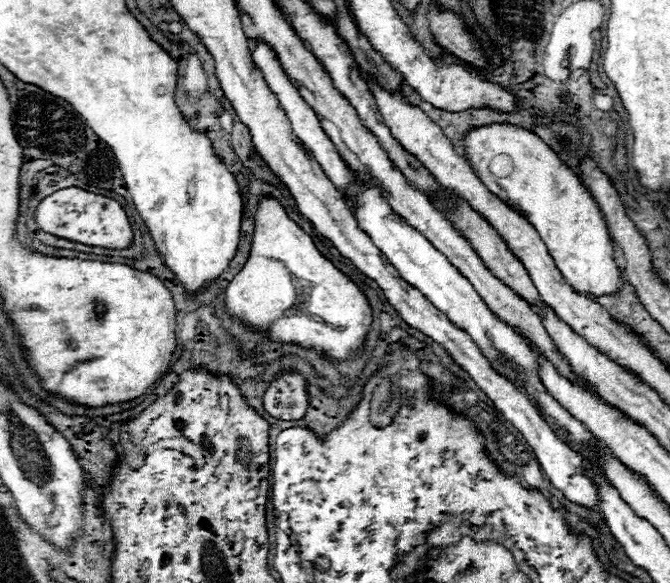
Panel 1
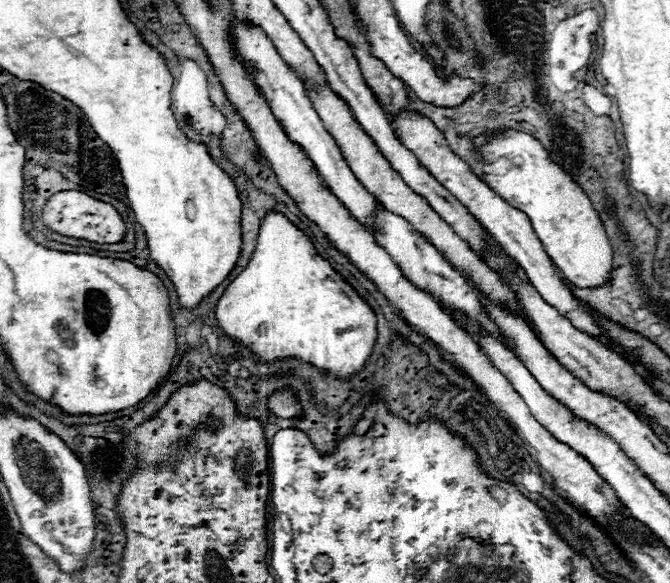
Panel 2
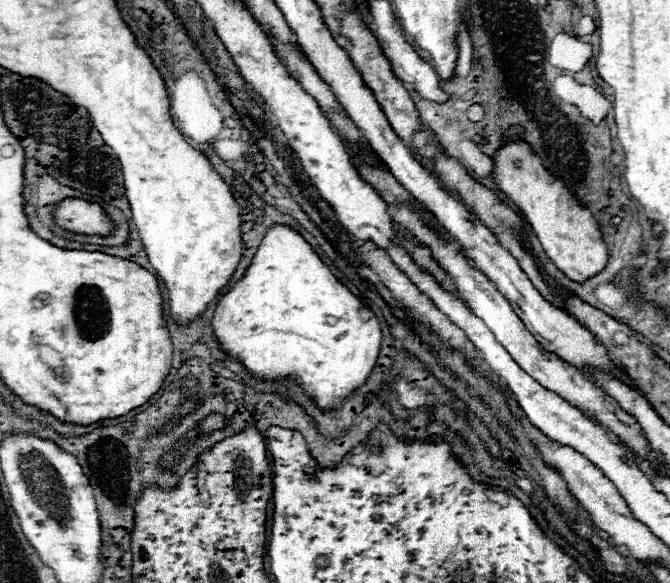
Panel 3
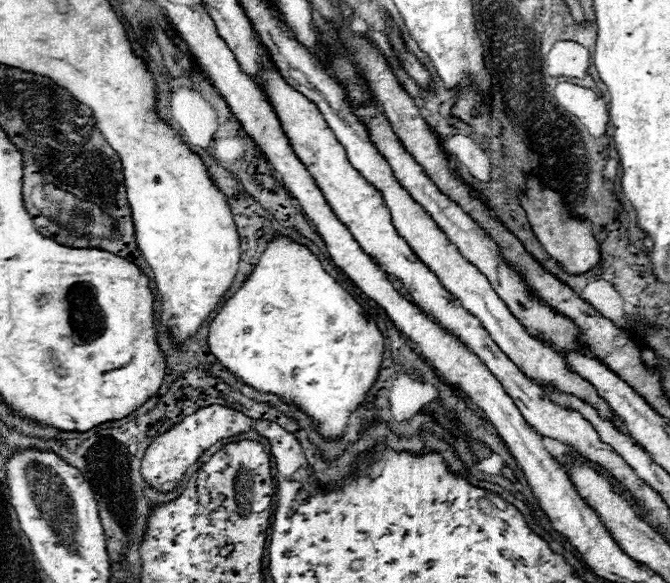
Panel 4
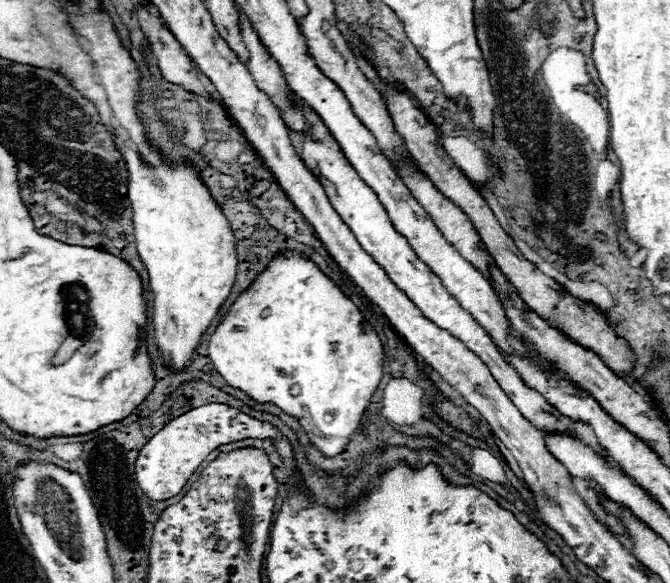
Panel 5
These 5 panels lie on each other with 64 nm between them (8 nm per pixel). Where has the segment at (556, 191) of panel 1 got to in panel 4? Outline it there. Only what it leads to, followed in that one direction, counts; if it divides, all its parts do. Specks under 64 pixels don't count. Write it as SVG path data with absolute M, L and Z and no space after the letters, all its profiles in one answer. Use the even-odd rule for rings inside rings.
M538 176L526 178L526 192L524 192L524 196L520 196L520 202L522 202L522 208L526 210L528 222L534 230L536 238L540 240L544 250L552 258L562 262L568 272L582 274L598 264L600 250L598 250L598 242L592 236L590 222L570 216L566 206L562 204L562 196L558 192L554 192L552 188L548 188L546 184L542 184L538 180Z

